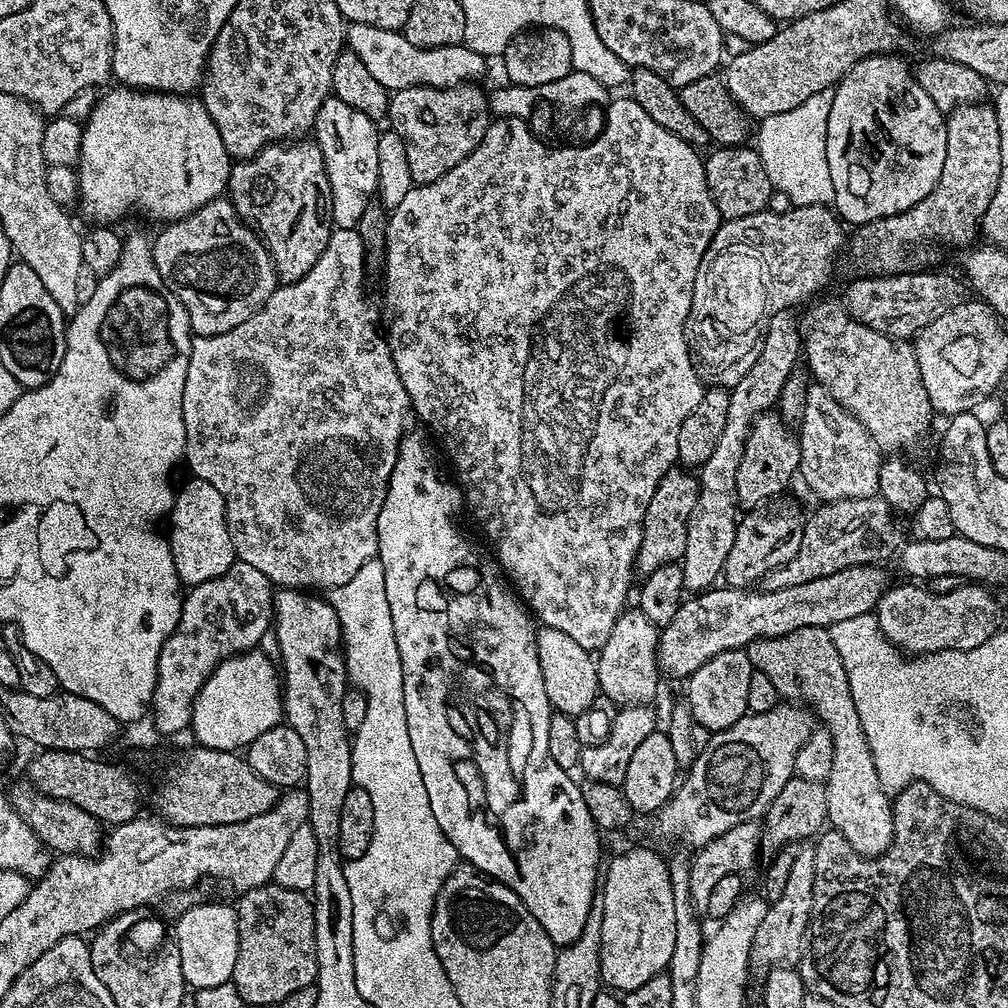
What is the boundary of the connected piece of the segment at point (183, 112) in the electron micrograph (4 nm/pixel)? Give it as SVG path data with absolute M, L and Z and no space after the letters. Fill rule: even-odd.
M127 86L115 87L110 89L105 96L101 95L97 99L96 105L92 107L92 113L88 115L88 119L83 121L82 124L83 132L81 134L81 150L78 161L78 208L81 208L92 219L92 222L100 226L111 225L116 222L112 220L120 220L123 216L130 215L131 212L141 212L142 215L149 216L152 220L160 220L159 222L171 222L180 220L182 217L190 215L194 210L206 206L206 202L217 199L227 189L234 160L233 157L228 155L226 146L222 142L222 134L218 134L218 126L214 126L214 118L210 118L203 99L174 92L153 92Z

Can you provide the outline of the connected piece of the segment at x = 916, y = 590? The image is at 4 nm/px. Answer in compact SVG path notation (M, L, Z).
M904 582L889 587L888 591L880 601L876 603L874 615L877 618L880 631L885 635L896 649L909 657L929 656L935 652L950 650L970 650L982 646L998 630L996 624L996 604L992 601L992 596L987 587L981 586L976 582L964 582L948 594L934 594L928 591L927 587L921 586L916 582Z

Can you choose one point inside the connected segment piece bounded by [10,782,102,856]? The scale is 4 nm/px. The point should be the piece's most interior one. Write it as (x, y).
(60, 825)

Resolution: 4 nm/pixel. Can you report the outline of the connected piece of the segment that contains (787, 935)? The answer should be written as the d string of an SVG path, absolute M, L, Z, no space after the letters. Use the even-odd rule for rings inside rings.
M801 847L798 858L795 859L794 866L790 871L790 878L787 879L786 890L783 891L782 898L769 903L766 918L762 918L758 930L754 933L751 962L753 969L767 970L781 966L799 965L800 953L803 952L806 943L808 923L810 922L812 903L814 902L815 857L815 847Z

